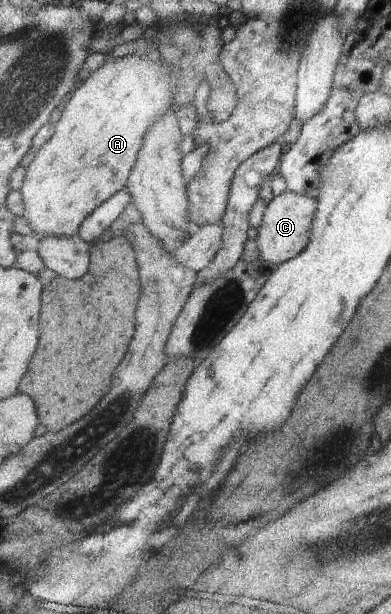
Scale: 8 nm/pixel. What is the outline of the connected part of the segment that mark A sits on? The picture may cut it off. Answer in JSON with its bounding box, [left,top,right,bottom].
[19,53,175,236]

